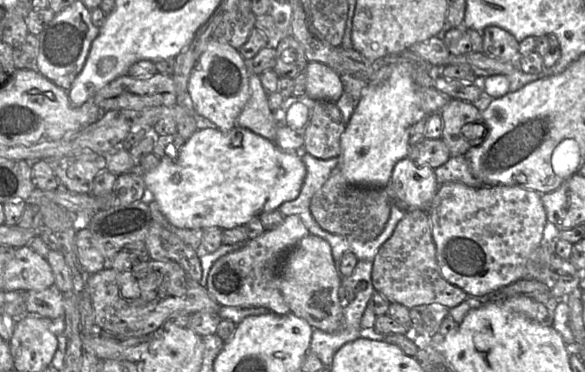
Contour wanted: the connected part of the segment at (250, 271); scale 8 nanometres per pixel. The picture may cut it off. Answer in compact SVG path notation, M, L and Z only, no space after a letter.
M298 215L285 217L283 223L273 230L266 230L255 239L248 239L243 248L228 253L211 267L206 288L210 296L221 306L262 307L278 315L290 312L279 289L277 267L281 258L302 238L310 235Z

